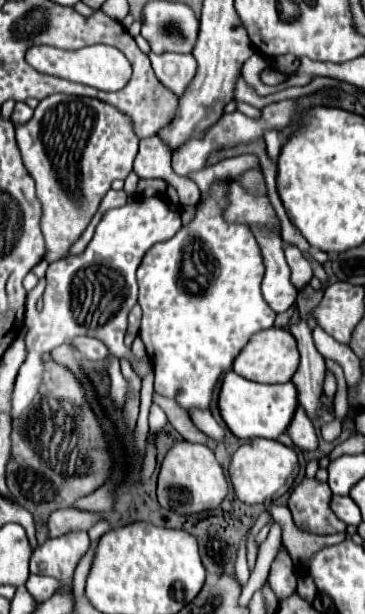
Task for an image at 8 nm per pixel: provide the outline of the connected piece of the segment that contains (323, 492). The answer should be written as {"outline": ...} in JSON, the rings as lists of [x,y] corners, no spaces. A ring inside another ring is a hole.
{"outline":[[[304,477],[292,489],[288,499],[288,509],[292,511],[296,527],[312,535],[344,533],[346,523],[338,521],[338,517],[330,513],[330,497],[332,491],[328,483]]]}

